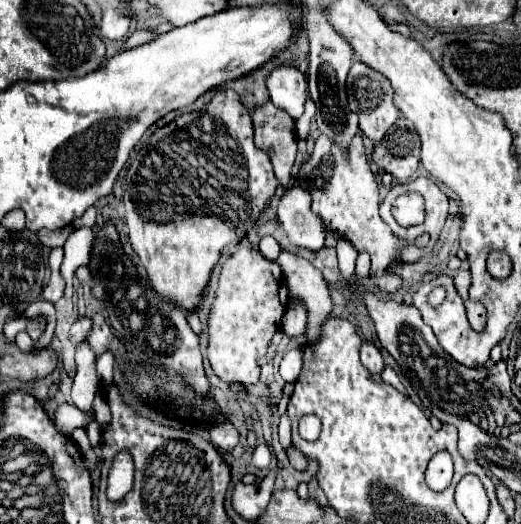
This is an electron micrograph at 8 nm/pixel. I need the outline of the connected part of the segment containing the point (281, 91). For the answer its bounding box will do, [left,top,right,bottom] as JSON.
[265,63,307,119]

